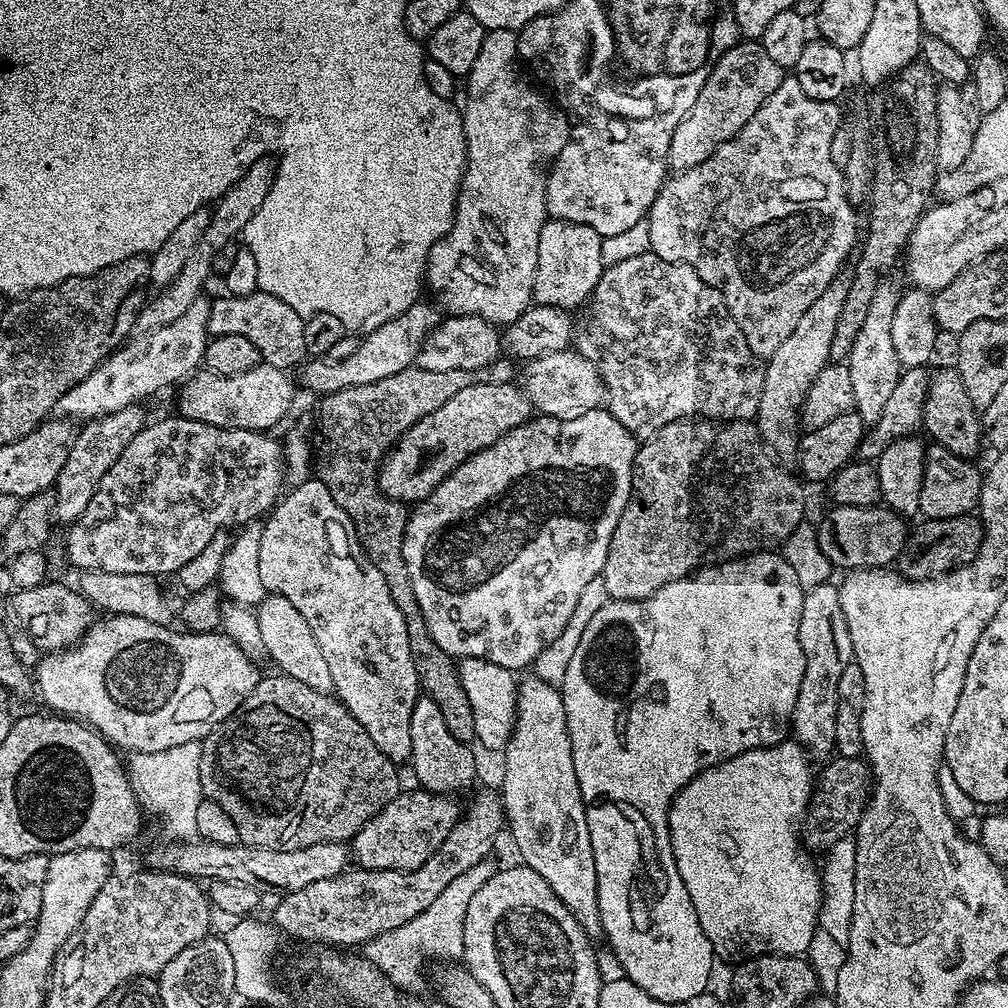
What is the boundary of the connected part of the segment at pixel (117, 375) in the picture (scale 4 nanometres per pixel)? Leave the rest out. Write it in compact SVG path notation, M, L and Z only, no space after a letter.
M206 298L196 300L184 314L164 327L158 327L124 342L93 370L83 382L75 384L55 403L53 415L87 422L120 411L142 399L193 375L203 363L209 342L209 306Z

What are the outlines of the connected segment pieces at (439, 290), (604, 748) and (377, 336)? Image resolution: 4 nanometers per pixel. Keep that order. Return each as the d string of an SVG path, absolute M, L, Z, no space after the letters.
M493 28L485 31L482 50L478 50L478 59L468 72L468 101L462 104L464 118L464 137L466 138L466 162L464 163L464 177L460 179L460 191L456 193L456 213L452 219L452 229L439 240L430 250L426 258L426 288L432 291L431 299L445 313L453 316L480 316L483 320L489 320L497 326L507 326L514 322L533 303L532 291L534 290L534 274L538 270L538 234L542 234L542 226L549 219L548 207L546 206L546 186L548 185L548 170L552 167L552 161L566 146L570 135L570 121L563 111L543 91L539 92L527 75L520 73L522 64L520 51L518 50L518 36L513 30L498 30Z
M776 550L751 552L748 556L737 556L715 566L696 569L690 576L683 576L662 586L650 598L641 600L613 600L590 618L590 626L578 642L578 651L570 661L570 670L559 685L560 697L566 710L566 726L570 734L570 750L574 758L574 774L578 774L578 790L582 790L582 802L586 810L586 826L590 830L590 846L594 850L594 870L598 878L598 910L604 927L603 939L608 940L616 960L625 977L633 980L639 988L646 990L650 998L658 998L669 1006L679 1006L698 994L709 991L708 979L712 976L714 953L710 938L702 934L698 914L686 886L682 886L682 874L678 874L668 815L672 800L690 781L716 764L726 762L746 750L768 748L780 744L790 732L794 702L798 702L798 686L802 686L802 674L806 670L806 658L802 654L802 642L798 642L798 622L802 618L804 589L794 575L794 568Z
M424 303L412 304L398 318L390 318L390 322L382 322L378 330L367 333L359 341L355 353L350 358L341 361L330 361L327 358L305 359L298 368L299 387L320 392L319 395L325 397L331 392L346 390L350 386L366 386L366 382L379 382L381 378L390 378L390 374L398 374L413 367L422 342L436 329L442 319L441 313L431 303Z

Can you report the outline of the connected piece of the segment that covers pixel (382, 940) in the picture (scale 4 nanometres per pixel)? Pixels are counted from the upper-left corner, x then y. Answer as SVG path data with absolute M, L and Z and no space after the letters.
M487 858L478 862L476 866L467 870L464 874L450 882L448 886L438 895L433 903L422 914L418 914L416 918L412 918L405 925L398 926L397 929L386 930L378 934L372 940L363 945L362 955L365 960L371 960L374 967L379 968L385 973L389 980L401 990L412 990L412 987L420 980L420 971L424 968L424 952L428 956L448 956L444 958L460 958L464 955L464 923L466 922L466 906L470 902L470 898L474 898L474 894L478 894L478 890L482 890L482 886L486 886L486 882L490 882L490 878L498 871L498 864L495 864L492 858Z

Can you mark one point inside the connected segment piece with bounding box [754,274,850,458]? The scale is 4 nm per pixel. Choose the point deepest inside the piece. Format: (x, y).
(790, 371)

